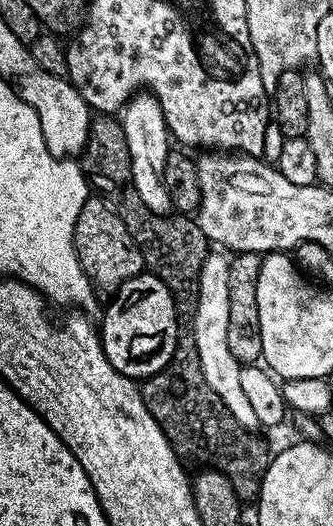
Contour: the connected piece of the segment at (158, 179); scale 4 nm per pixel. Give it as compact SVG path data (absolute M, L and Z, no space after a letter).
M139 91L125 102L120 120L124 127L124 139L128 139L128 151L132 159L132 179L136 191L140 191L140 199L154 213L163 215L171 212L172 206L168 199L168 191L164 187L164 159L168 159L172 148L172 138L166 127L164 111L158 98L149 91Z

